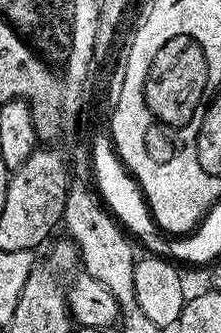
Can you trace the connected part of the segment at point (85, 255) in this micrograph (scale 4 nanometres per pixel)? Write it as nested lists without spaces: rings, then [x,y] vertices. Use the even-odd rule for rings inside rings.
[[[72,184],[67,190],[67,201],[63,207],[63,217],[61,220],[62,228],[67,228],[66,236],[73,242],[78,260],[83,261],[82,268],[108,289],[108,291],[117,298],[126,299],[127,296],[134,294],[137,289],[137,280],[135,281],[135,265],[137,269],[137,257],[131,250],[128,234],[121,228],[119,221],[111,215],[110,212],[101,204],[100,198],[90,189],[87,190],[83,185]]]

